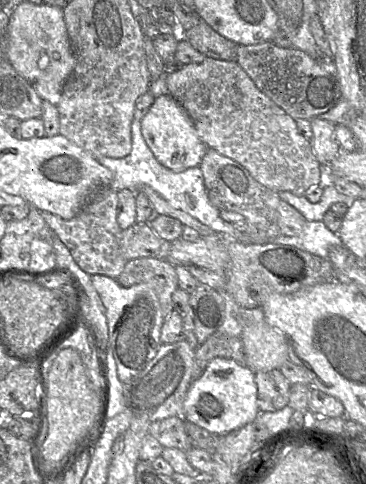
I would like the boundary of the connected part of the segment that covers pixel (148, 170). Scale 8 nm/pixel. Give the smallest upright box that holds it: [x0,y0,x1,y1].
[97,119,244,240]

